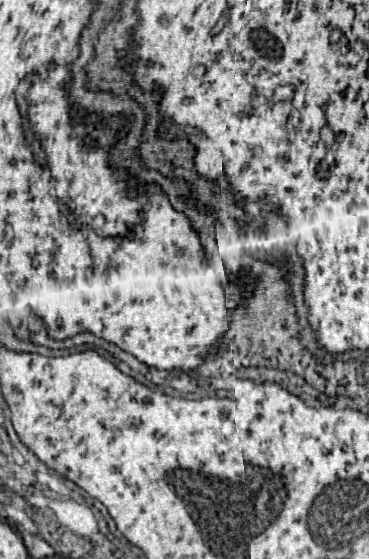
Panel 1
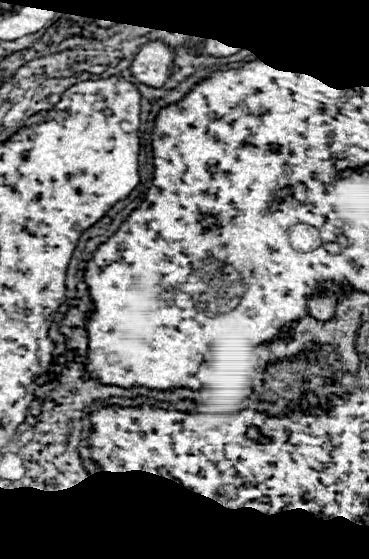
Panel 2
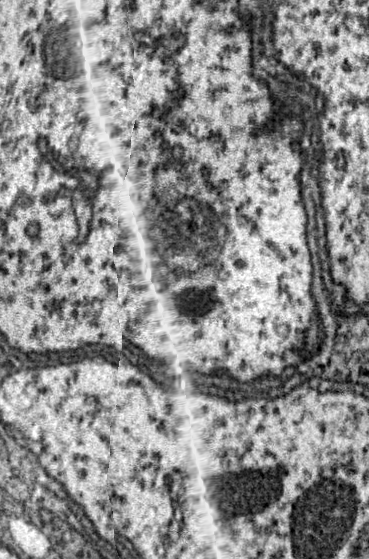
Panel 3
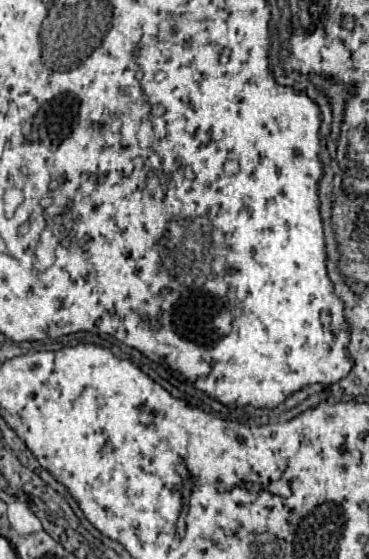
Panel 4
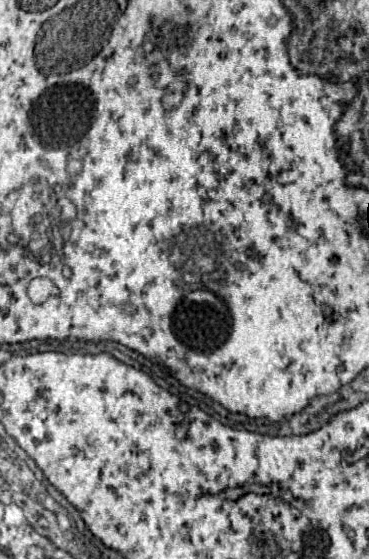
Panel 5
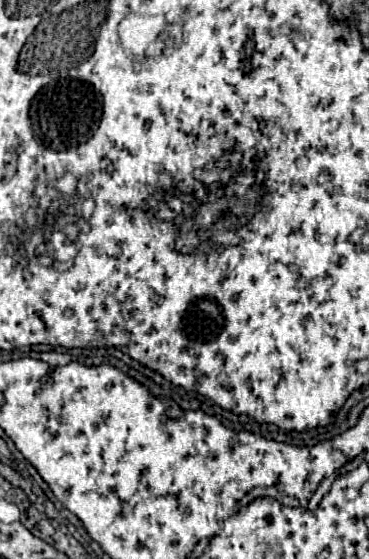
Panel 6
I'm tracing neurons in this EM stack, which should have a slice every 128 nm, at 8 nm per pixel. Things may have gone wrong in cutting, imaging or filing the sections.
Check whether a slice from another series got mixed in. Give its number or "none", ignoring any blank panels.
none

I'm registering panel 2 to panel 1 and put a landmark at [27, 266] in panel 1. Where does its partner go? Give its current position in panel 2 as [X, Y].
[236, 134]

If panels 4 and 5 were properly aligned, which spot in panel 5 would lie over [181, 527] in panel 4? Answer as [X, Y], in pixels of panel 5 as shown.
[181, 527]

